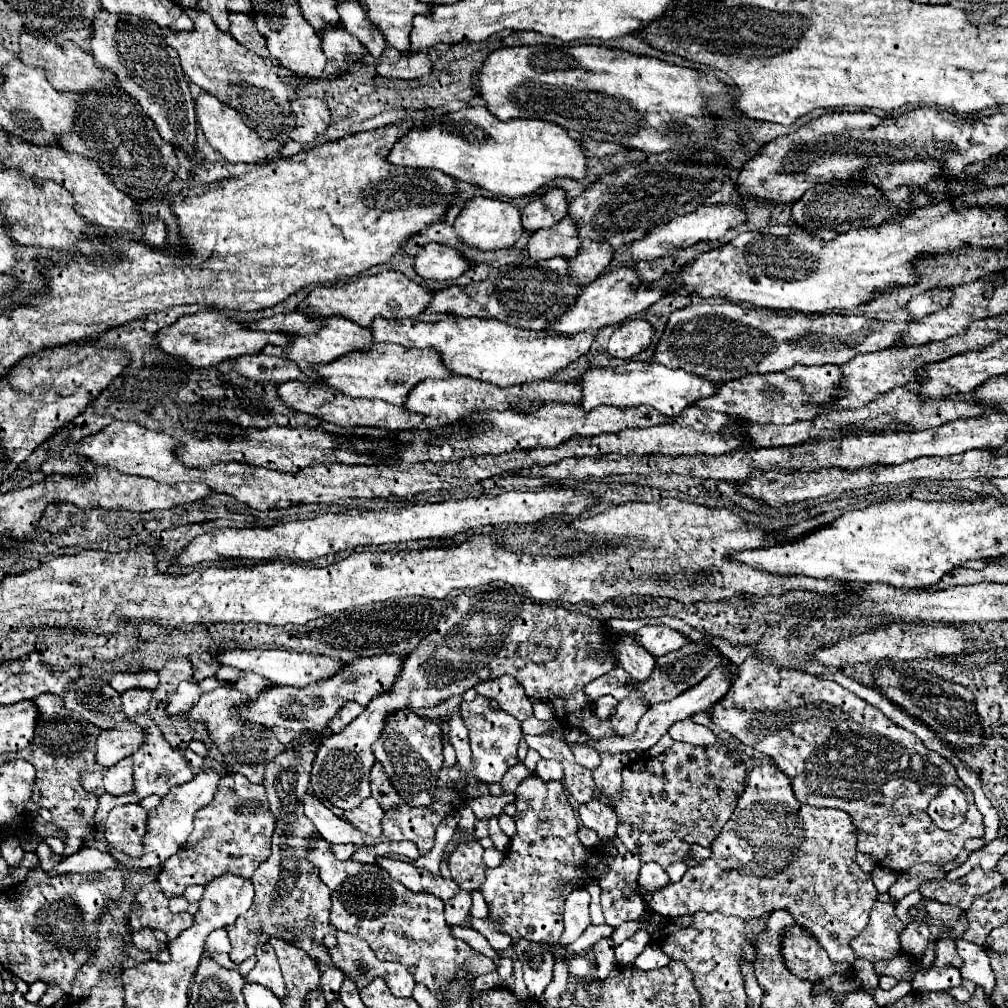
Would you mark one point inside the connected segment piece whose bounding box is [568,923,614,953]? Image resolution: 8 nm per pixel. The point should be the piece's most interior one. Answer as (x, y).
(593, 933)

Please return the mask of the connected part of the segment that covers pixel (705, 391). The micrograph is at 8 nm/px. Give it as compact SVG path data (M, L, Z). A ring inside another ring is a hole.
M628 361L628 363L616 365L616 367L588 367L576 379L576 383L582 389L580 407L584 411L592 411L598 405L612 405L612 407L620 407L620 409L650 405L658 413L662 413L670 419L680 415L680 411L684 407L692 405L694 401L716 393L716 385L706 379L688 375L686 371L680 371L680 369L668 369L664 365L642 363L642 361Z

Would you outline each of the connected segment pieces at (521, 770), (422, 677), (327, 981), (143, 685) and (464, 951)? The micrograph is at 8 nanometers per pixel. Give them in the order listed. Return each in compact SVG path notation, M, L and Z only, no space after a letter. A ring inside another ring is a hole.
M516 763L512 769L506 771L506 775L504 775L504 779L502 779L502 793L504 793L504 795L514 793L516 787L518 787L518 783L520 783L524 777L528 777L528 775L532 775L532 773L524 767L524 763Z
M508 587L506 589L490 589L486 593L466 591L466 593L458 595L446 607L436 629L424 641L420 641L420 645L408 655L392 689L384 691L376 699L372 699L364 711L364 715L360 715L360 719L356 719L356 723L352 723L352 727L346 727L340 735L334 733L322 741L322 745L316 753L316 759L312 763L316 795L324 803L340 807L340 809L356 807L366 797L370 797L370 779L368 777L370 777L370 769L376 761L372 755L372 745L382 735L382 729L392 713L396 713L400 709L416 711L416 709L428 709L428 707L440 705L442 701L462 695L470 687L474 687L482 681L488 681L488 679L496 679L504 673L516 677L516 681L524 687L524 691L530 699L550 701L554 705L556 719L564 727L566 725L580 727L592 739L614 735L608 719L600 721L592 711L590 699L584 695L586 683L590 683L592 679L596 679L596 677L608 673L612 667L616 667L616 663L612 663L612 659L608 659L608 655L590 655L586 651L588 643L604 643L606 637L608 635L606 635L604 625L600 621L588 617L586 613L570 611L570 609L564 609L562 605L554 605L554 603L536 603L536 601L530 601L526 595L512 591Z
M320 965L320 971L322 971L322 991L324 991L324 997L326 1001L332 1001L336 999L336 983L342 983L344 981L344 973L338 971L336 967L324 967Z
M114 673L110 677L110 685L120 693L124 693L128 689L154 691L158 687L158 675L156 673Z
M318 837L312 857L320 871L320 879L332 891L330 921L338 931L364 939L380 961L396 961L406 965L416 983L426 985L436 997L442 989L458 979L460 971L474 977L498 971L494 959L474 951L468 943L452 935L452 927L444 919L444 901L432 893L408 891L402 883L390 879L376 865L362 865L334 859L330 845Z

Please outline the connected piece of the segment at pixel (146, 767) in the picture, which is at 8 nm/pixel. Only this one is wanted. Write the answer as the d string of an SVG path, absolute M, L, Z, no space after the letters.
M144 713L144 715L136 715L134 719L146 729L146 741L144 741L144 747L140 747L140 751L134 753L134 793L130 793L130 795L122 795L122 797L114 797L114 801L112 801L112 797L110 797L108 793L104 793L104 795L100 797L100 801L98 801L98 811L96 811L96 815L94 815L96 823L104 823L106 813L108 813L110 809L118 807L118 805L140 803L140 801L142 801L144 797L148 797L150 793L158 793L158 795L164 797L164 795L170 793L172 787L176 787L176 785L184 785L184 783L188 783L190 779L194 779L194 775L196 775L196 773L188 767L188 763L184 761L184 757L182 757L178 751L174 751L174 747L164 739L162 731L160 731L158 725L150 719L148 713Z

